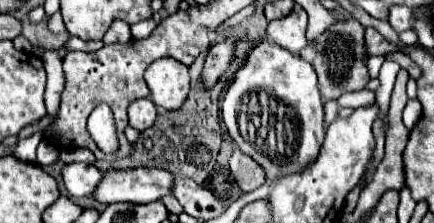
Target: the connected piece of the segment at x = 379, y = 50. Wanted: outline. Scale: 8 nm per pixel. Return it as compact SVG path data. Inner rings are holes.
M366 28L364 40L366 40L366 54L368 54L368 56L380 56L380 54L384 56L384 54L388 54L388 52L398 50L394 44L386 42L386 40L382 38L382 34L378 34L374 28Z

